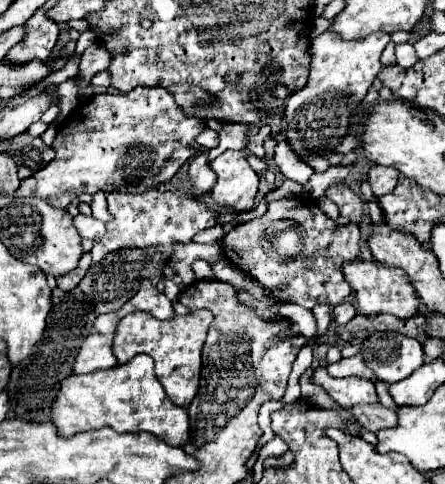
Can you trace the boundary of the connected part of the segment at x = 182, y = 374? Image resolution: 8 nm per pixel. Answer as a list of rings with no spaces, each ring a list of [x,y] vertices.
[[[204,308],[194,310],[186,316],[174,316],[170,320],[156,320],[146,312],[132,312],[120,320],[112,350],[120,364],[128,362],[140,352],[152,356],[156,364],[156,378],[164,386],[168,398],[174,404],[186,408],[198,390],[200,368],[202,368],[200,354],[202,354],[202,344],[206,340],[206,330],[210,322],[212,322],[212,314]]]

